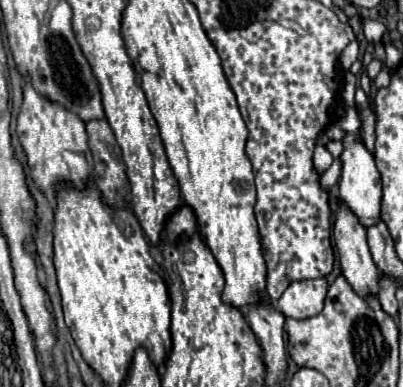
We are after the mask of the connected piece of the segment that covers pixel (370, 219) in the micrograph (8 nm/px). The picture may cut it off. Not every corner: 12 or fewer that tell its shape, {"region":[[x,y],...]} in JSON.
{"region":[[356,107],[338,111],[346,131],[340,197],[362,227],[380,223],[382,183],[360,143]]}

